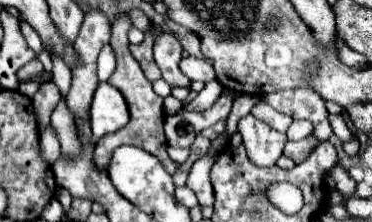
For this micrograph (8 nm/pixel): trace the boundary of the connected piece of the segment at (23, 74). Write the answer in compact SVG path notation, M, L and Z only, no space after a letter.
M32 59L28 65L24 65L22 69L18 69L18 79L22 79L22 81L26 81L30 75L40 75L44 71L44 67L42 67L42 63L38 61L38 59Z

